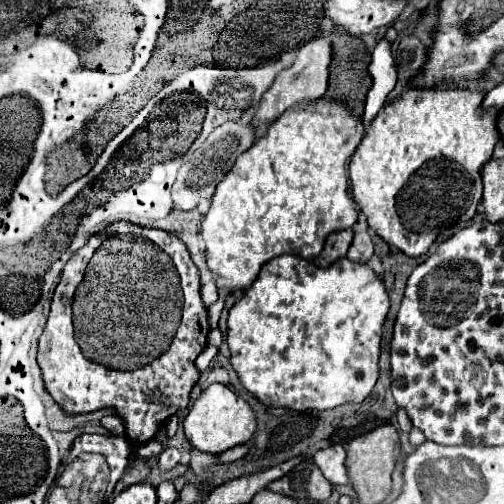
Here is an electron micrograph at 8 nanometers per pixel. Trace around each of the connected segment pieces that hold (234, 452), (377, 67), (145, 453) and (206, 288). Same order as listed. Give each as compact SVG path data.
M251 439L246 444L235 446L231 449L228 449L227 451L220 454L220 456L218 456L217 458L218 462L229 463L238 460L240 458L243 458L249 452L249 449L251 448L252 444L253 439Z
M381 40L375 46L373 60L369 64L369 74L373 76L373 88L367 94L367 106L363 114L365 126L369 126L369 122L377 116L377 112L385 104L387 94L393 90L397 82L397 72L393 68L393 56L391 56L391 44L387 40Z
M150 440L142 444L137 449L137 457L143 459L150 459L161 454L163 451L162 443L156 440Z
M213 280L201 286L201 298L203 298L205 306L211 306L217 300L217 286L215 286Z

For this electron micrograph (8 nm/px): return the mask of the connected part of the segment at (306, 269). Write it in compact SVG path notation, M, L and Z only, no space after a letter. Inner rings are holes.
M293 254L273 258L261 268L261 274L245 290L243 298L239 302L235 302L235 306L229 310L227 344L229 344L229 350L231 350L231 366L239 374L241 384L251 394L255 394L267 408L287 406L291 410L329 410L329 408L335 408L335 406L341 406L341 404L347 404L347 402L363 402L371 394L371 390L377 382L377 376L379 376L377 360L379 360L381 330L383 330L383 322L385 322L387 312L389 312L389 296L385 292L385 286L367 264L355 264L347 258L341 258L339 262L335 262L329 268L319 268L319 266L315 266L315 264L311 264L303 258L297 258Z

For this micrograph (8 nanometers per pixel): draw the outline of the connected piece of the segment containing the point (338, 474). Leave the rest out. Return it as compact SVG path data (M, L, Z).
M335 444L335 446L323 448L323 450L319 450L315 454L315 462L317 462L319 470L335 486L337 484L349 484L345 458L347 458L347 450L345 450L343 444Z

